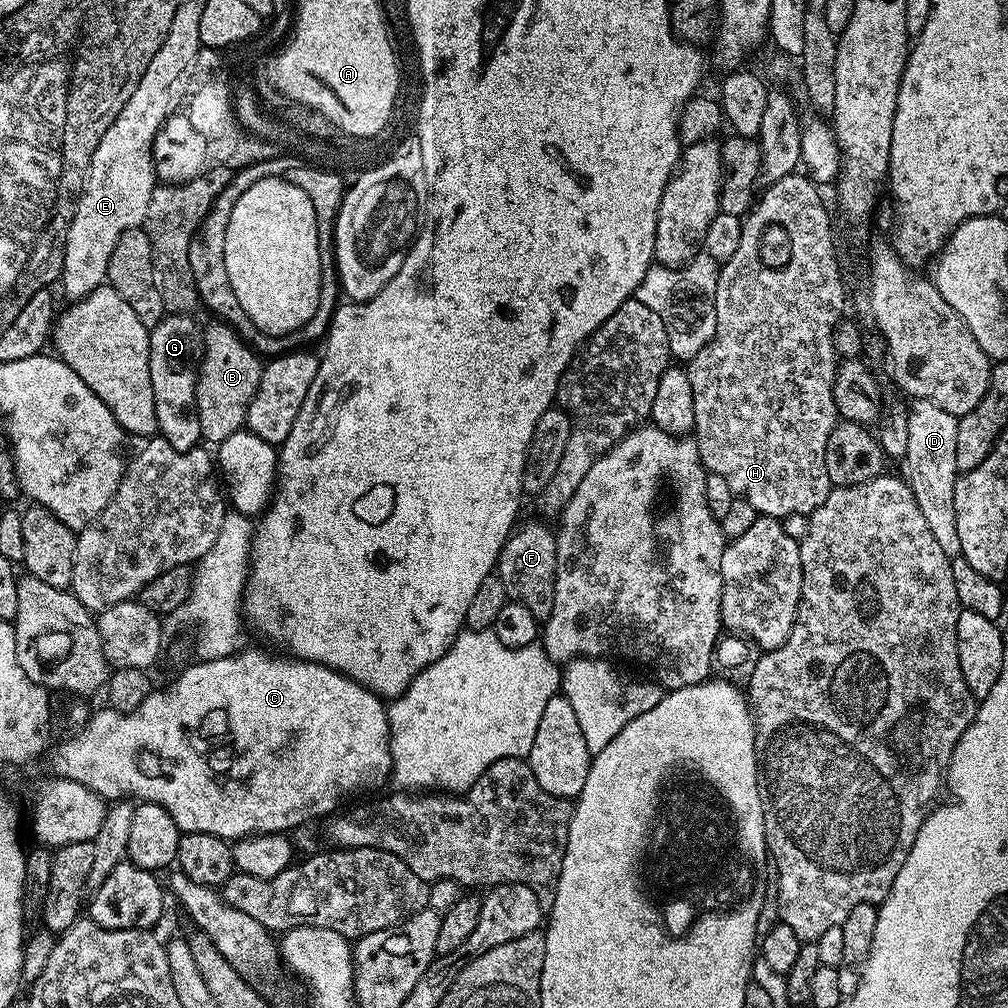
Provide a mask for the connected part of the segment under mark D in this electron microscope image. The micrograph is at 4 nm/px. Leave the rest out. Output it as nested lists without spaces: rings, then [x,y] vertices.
[[[912,400],[907,409],[909,437],[906,456],[902,461],[905,472],[903,475],[918,502],[918,510],[922,510],[931,532],[934,533],[938,546],[942,546],[948,557],[959,557],[958,518],[954,518],[954,486],[958,475],[958,417],[946,414],[942,406],[934,406],[934,402],[929,400]]]

